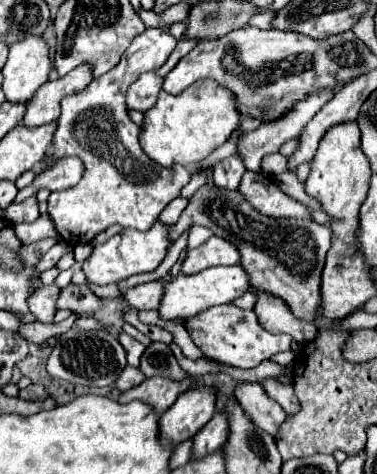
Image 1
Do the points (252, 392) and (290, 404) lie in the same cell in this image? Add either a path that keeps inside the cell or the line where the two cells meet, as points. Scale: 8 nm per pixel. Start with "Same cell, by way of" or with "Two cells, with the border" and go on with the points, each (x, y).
Two cells, with the border (262, 383), (267, 395), (277, 401), (288, 416)

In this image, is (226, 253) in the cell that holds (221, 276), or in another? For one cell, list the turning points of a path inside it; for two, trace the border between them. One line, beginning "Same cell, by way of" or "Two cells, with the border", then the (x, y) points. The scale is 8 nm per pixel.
Two cells, with the border (181, 272), (185, 275), (192, 275), (198, 273), (199, 271), (204, 271), (209, 267), (235, 266), (240, 264)

